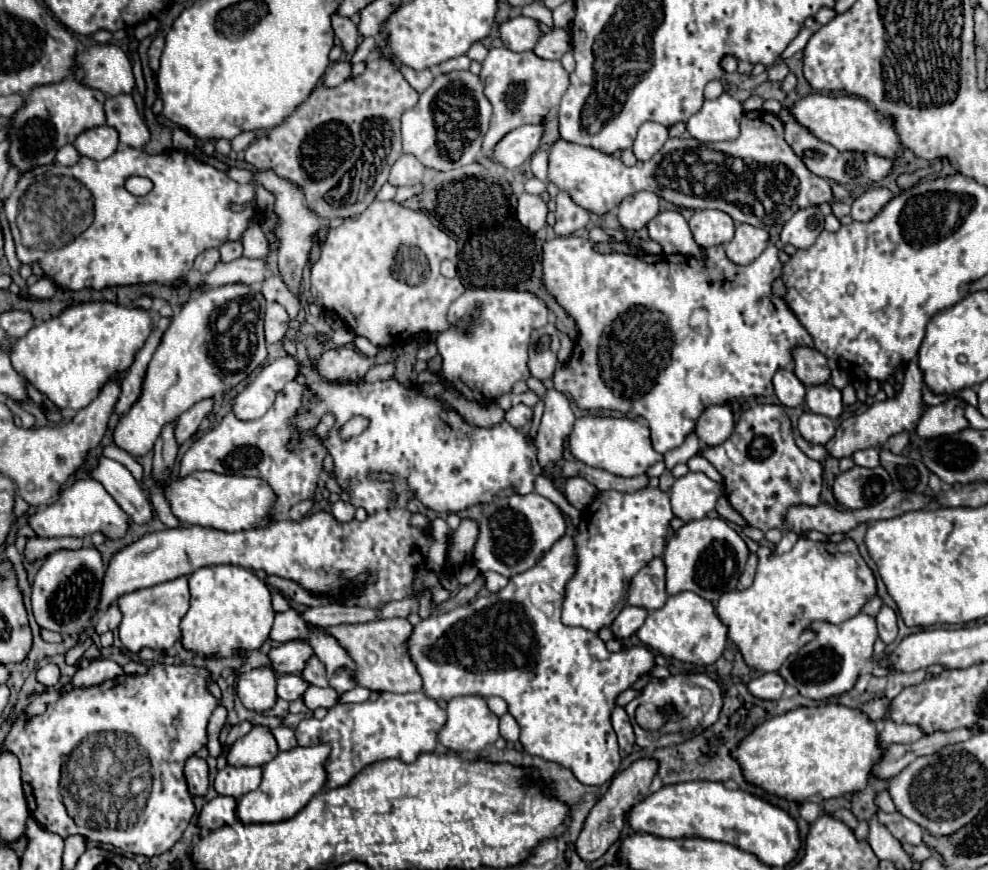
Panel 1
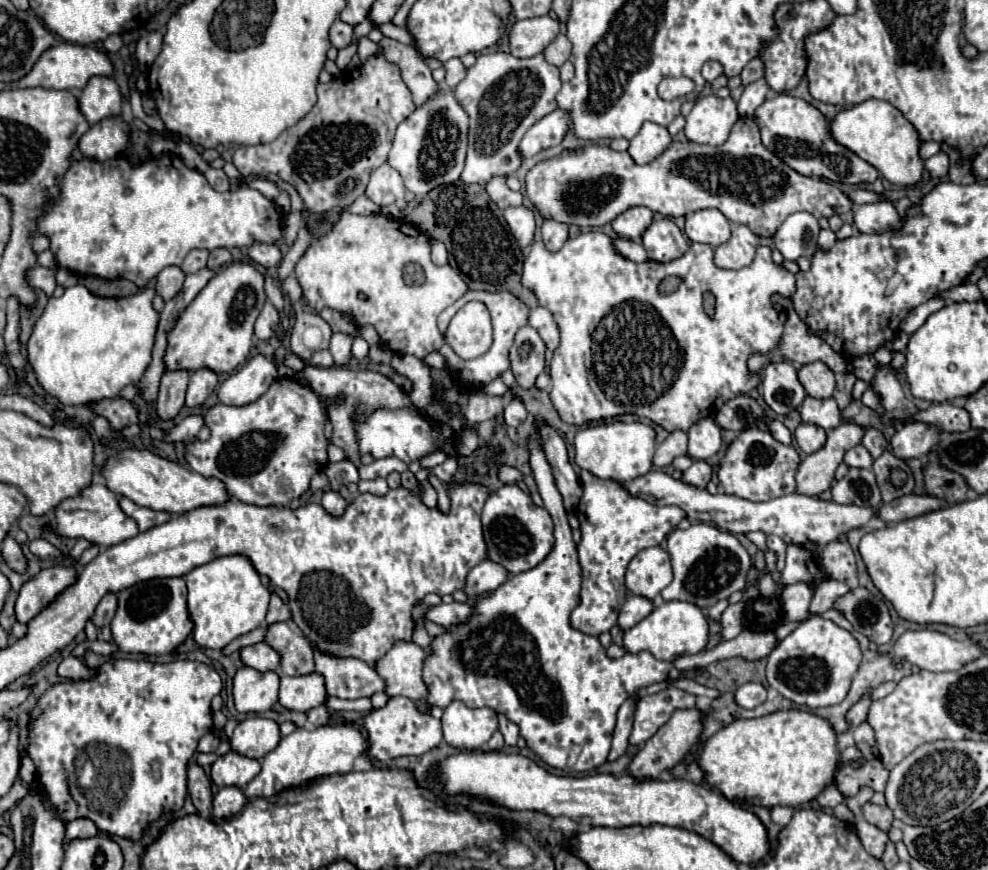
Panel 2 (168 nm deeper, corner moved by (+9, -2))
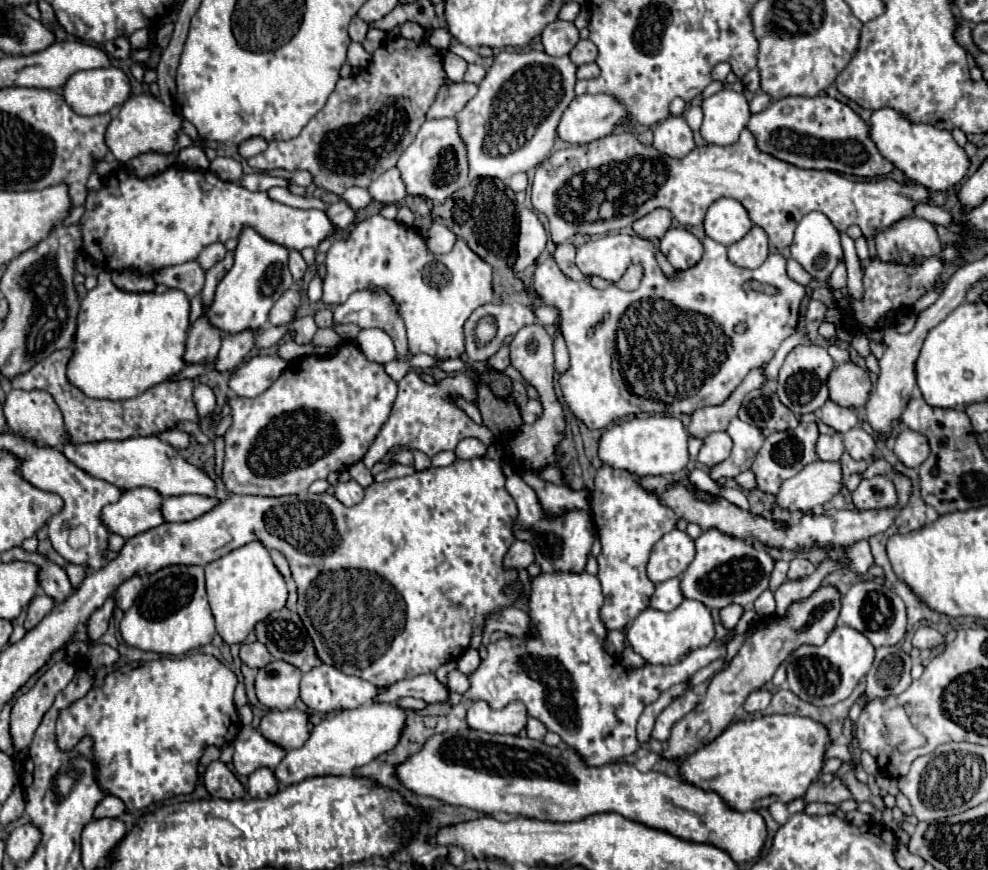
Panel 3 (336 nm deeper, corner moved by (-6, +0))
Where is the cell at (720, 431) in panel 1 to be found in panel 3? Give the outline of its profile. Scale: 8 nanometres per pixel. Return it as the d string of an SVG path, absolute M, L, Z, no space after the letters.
M712 432L710 436L704 438L704 444L698 454L698 462L712 468L722 460L726 460L730 456L730 450L732 450L730 436L726 432Z

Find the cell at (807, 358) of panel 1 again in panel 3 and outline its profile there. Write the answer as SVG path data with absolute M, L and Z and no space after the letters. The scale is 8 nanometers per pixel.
M846 362L836 366L836 370L828 378L830 400L844 408L862 408L872 390L872 380L866 370L860 366Z

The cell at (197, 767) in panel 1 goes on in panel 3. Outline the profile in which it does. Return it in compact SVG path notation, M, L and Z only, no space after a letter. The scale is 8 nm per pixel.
M220 760L212 762L206 768L204 774L204 784L206 790L210 792L212 798L222 798L222 800L238 800L246 796L246 788L240 784L240 780L228 770L228 766Z

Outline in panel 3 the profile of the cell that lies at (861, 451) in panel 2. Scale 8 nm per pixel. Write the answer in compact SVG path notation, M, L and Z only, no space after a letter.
M854 426L850 432L846 432L842 436L842 440L844 440L848 454L854 460L868 460L876 454L876 440L866 430L862 430L860 426Z

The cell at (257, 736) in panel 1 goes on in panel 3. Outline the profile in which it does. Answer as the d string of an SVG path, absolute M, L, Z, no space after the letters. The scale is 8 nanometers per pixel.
M284 710L268 712L260 722L260 732L274 744L282 746L286 752L300 748L310 736L312 724L310 714L304 710Z

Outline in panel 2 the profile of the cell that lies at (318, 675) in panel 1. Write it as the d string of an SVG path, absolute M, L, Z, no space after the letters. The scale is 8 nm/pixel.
M289 622L271 624L265 642L281 654L281 672L285 676L313 674L315 666L311 644Z

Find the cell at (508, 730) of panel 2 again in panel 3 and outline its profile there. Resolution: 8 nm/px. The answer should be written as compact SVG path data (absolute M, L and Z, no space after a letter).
M530 718L530 720L528 720L526 730L528 730L528 736L530 736L530 738L534 738L534 740L542 740L542 738L544 738L544 734L548 732L548 730L544 728L544 724L542 724L540 720L536 720L536 718Z

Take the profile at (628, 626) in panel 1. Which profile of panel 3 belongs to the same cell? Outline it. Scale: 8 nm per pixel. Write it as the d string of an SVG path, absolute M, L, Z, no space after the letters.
M676 578L676 580L666 580L664 584L656 586L654 596L650 598L650 606L656 610L662 610L662 612L670 612L682 600L684 600L684 596L680 592L680 578Z

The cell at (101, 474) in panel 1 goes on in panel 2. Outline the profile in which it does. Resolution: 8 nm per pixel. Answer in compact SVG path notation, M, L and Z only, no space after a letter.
M119 496L119 506L129 518L133 518L137 522L139 532L145 532L153 526L161 526L171 518L171 514L167 514L167 512L155 512L151 508L137 506L135 502L129 502L129 498L125 498L125 496Z

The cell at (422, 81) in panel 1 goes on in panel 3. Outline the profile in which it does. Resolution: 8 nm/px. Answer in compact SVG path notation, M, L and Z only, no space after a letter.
M452 84L452 86L444 86L436 98L436 102L432 104L432 108L428 110L426 118L434 120L434 118L448 118L448 116L456 116L466 102L478 92L476 84Z

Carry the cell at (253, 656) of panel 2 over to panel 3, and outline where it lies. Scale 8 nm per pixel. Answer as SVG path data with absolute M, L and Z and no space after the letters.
M246 642L240 646L240 660L250 668L264 668L272 656L260 642Z

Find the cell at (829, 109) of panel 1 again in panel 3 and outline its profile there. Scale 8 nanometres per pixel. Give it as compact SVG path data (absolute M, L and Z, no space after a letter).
M882 108L870 118L870 136L876 142L882 156L886 156L896 168L900 168L912 182L930 190L950 190L960 184L972 164L964 148L960 148L948 130L938 130L930 124L914 124L900 116L900 112Z

